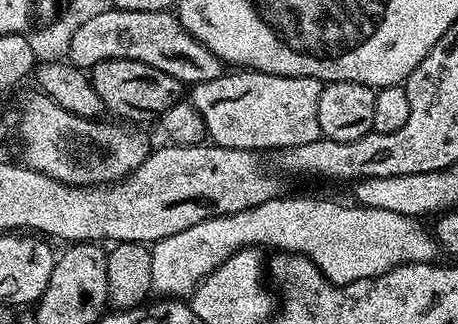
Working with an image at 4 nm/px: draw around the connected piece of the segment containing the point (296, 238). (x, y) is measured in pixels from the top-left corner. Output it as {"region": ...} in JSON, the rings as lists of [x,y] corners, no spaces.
{"region":[[[296,195],[293,199],[277,197],[270,201],[262,201],[262,205],[254,205],[250,209],[242,209],[242,213],[230,213],[222,217],[210,217],[206,221],[198,221],[198,225],[190,225],[190,229],[182,229],[182,233],[173,233],[170,237],[162,237],[162,241],[151,244],[151,282],[152,291],[160,297],[188,297],[208,274],[213,273],[227,258],[244,248],[274,248],[280,253],[305,255],[313,265],[324,274],[329,283],[337,287],[345,287],[348,283],[373,279],[399,267],[402,263],[435,262],[440,253],[435,238],[419,224],[411,215],[387,212],[367,206],[348,203],[335,203],[332,199],[311,199],[308,195]]]}

